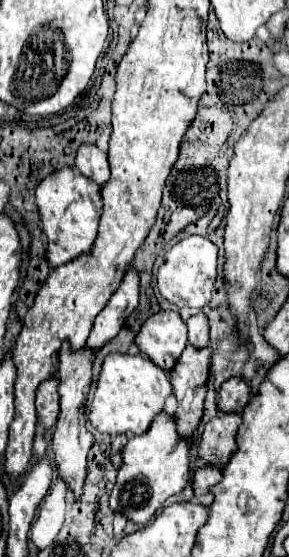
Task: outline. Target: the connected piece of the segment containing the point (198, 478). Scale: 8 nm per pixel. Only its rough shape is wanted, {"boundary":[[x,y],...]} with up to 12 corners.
{"boundary":[[202,466],[192,476],[194,498],[210,506],[210,488],[222,480],[214,466]]}

